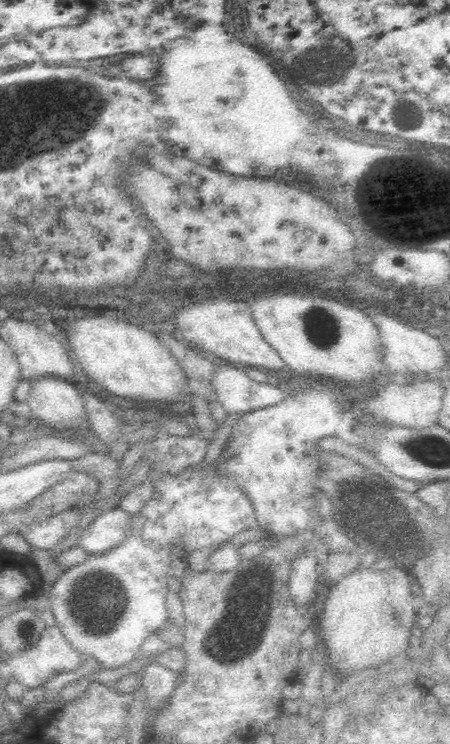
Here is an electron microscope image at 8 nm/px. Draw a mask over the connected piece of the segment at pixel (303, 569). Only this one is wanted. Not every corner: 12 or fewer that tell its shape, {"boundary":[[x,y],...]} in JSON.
{"boundary":[[312,554],[298,556],[287,582],[296,606],[318,598],[319,566]]}

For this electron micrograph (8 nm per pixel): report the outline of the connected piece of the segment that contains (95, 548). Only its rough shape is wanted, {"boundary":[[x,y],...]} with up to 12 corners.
{"boundary":[[102,511],[78,546],[90,556],[114,549],[129,535],[132,514]]}

